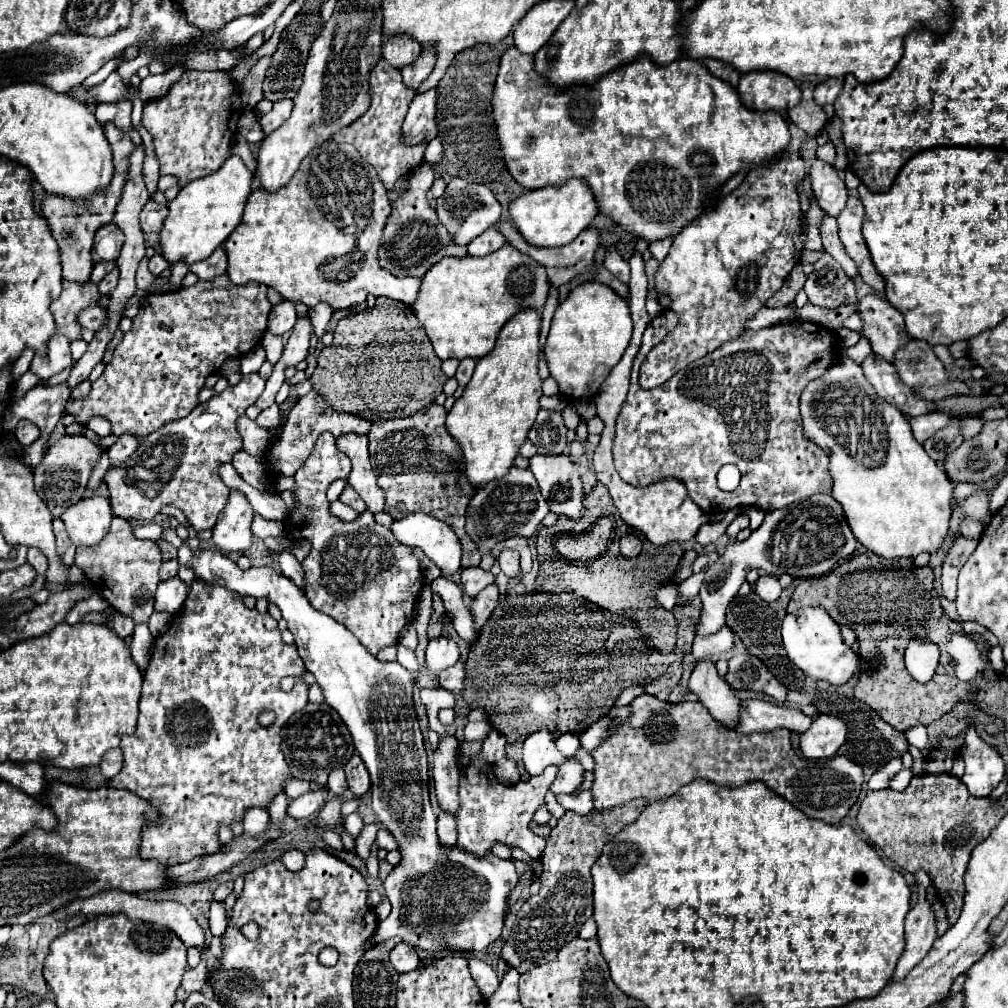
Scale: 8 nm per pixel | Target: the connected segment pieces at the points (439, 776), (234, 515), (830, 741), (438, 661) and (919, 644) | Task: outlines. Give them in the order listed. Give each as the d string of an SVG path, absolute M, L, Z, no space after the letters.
M453 736L439 740L439 750L433 756L433 784L435 784L435 796L441 810L455 816L455 808L459 808L459 766L457 766L457 754L459 754L459 742Z
M239 490L229 492L227 508L219 514L219 520L213 528L213 542L223 552L245 552L253 544L251 522L253 522L253 508L247 496Z
M821 714L813 720L811 728L805 734L801 734L799 748L801 748L801 754L811 760L831 758L845 742L845 738L847 738L845 722L839 718Z
M445 636L433 638L427 646L425 660L427 660L429 672L439 674L443 668L449 668L451 664L455 664L459 660L459 648L453 640L449 640Z
M911 640L905 650L905 666L909 674L921 682L927 684L931 676L935 674L939 662L939 648L927 640Z

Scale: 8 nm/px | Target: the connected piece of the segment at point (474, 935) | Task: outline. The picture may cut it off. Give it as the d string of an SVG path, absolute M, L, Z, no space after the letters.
M181 544L177 548L177 560L181 566L191 568L195 572L195 578L203 580L205 584L219 584L239 592L241 596L265 598L275 602L289 630L293 632L295 646L299 656L303 658L305 668L315 676L315 684L323 690L325 702L341 716L341 720L349 728L355 748L361 754L371 774L373 810L379 822L383 824L383 828L387 828L395 836L395 840L399 842L399 852L403 854L403 864L395 866L393 872L385 878L385 894L393 910L383 922L379 922L373 942L383 942L393 936L401 936L405 942L411 942L415 948L421 948L425 952L445 952L449 948L455 952L461 950L475 952L475 950L485 950L491 942L495 942L503 928L507 894L517 884L515 864L509 860L501 860L493 854L489 854L487 858L475 858L463 854L457 848L443 850L439 846L435 832L437 818L435 814L423 814L423 812L433 812L433 808L429 804L429 790L427 790L429 770L427 770L425 740L413 704L413 688L415 688L413 674L405 670L399 662L379 662L375 656L367 652L367 648L361 646L359 640L355 640L355 636L343 624L315 610L309 604L307 596L287 576L277 574L271 568L263 566L263 568L241 570L219 550L207 550L207 548L191 550L187 544Z

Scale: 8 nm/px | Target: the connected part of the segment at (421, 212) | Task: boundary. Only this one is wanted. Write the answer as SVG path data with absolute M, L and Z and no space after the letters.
M423 160L419 172L409 176L409 188L391 202L391 218L387 218L383 228L383 244L379 248L379 266L387 268L395 276L423 276L441 258L467 256L467 246L459 248L459 244L451 240L451 234L443 228L443 224L439 224L435 208L427 200L427 192L434 178L431 164Z

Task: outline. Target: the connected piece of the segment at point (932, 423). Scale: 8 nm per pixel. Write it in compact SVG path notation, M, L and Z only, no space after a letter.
M925 414L925 416L915 416L909 420L913 436L919 444L923 444L927 438L931 438L939 428L949 424L951 420L943 414Z

